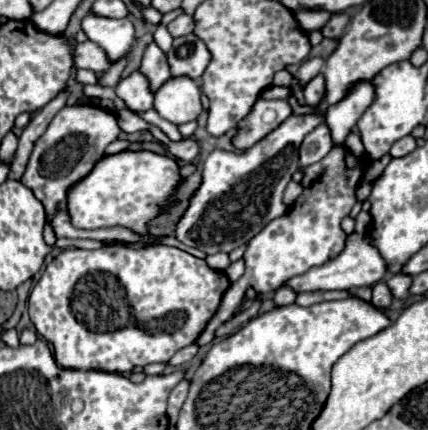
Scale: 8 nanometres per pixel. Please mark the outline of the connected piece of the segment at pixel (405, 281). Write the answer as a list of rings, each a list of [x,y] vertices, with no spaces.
[[[393,274],[387,280],[387,286],[391,288],[391,294],[395,298],[407,298],[409,296],[409,286],[411,286],[411,276],[409,274]]]

